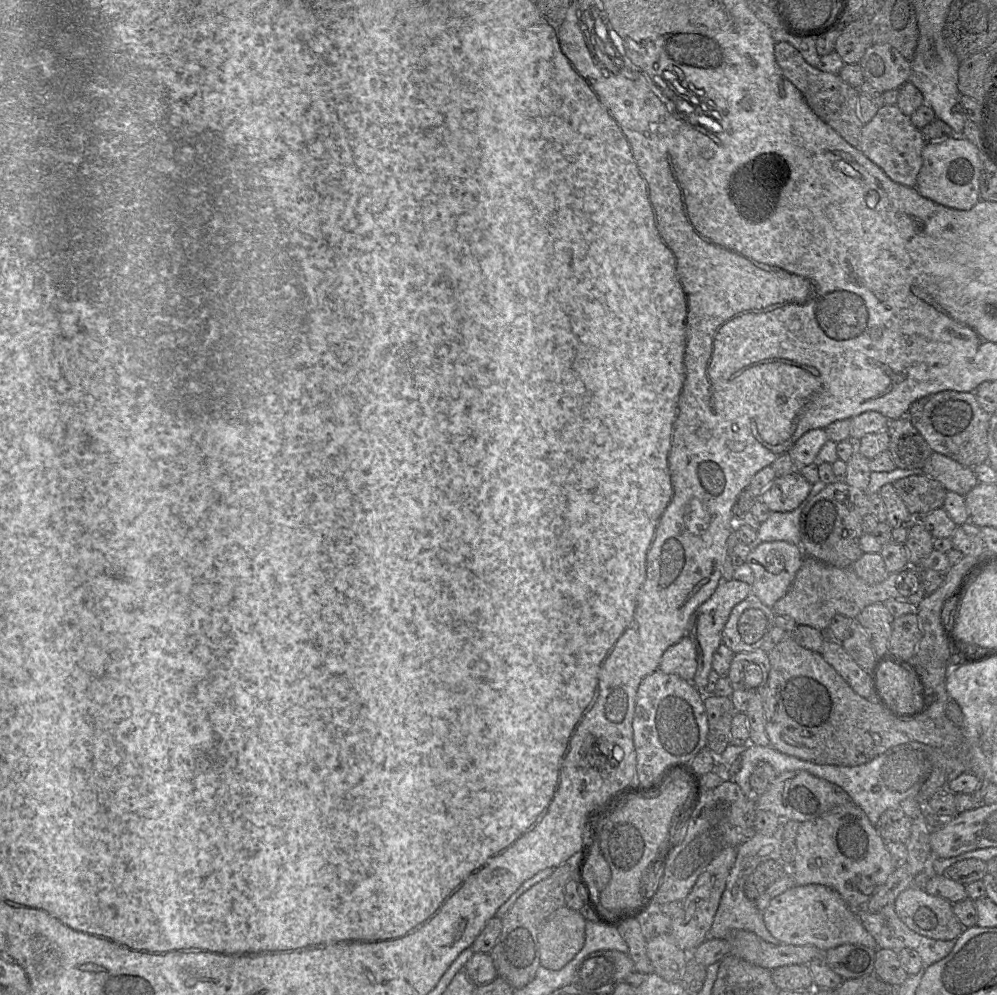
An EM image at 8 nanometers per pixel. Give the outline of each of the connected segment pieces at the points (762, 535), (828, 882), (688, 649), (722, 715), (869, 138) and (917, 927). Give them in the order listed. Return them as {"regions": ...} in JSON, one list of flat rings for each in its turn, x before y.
{"regions":[[[806,504,788,512,772,512,769,517,759,525,757,536,749,544,751,549,763,542,785,541,798,546,801,549,800,516]],[[852,801,834,807,816,819,800,823,796,836,796,848,794,861,787,866,787,873,793,877,795,886,821,884,832,888,855,911,865,906,896,869,886,842,870,822,864,810]],[[687,636,663,653,658,669,665,674,674,674,692,682,697,670,696,649]],[[704,696,708,719,707,748,720,755,731,743,731,722,736,714,730,697]],[[894,105,878,108,874,117,862,126,858,149,874,164,880,167,894,182,915,187,922,165,922,149,926,141,909,116]],[[910,887,893,903,901,921,912,931,927,938,955,941,965,929,948,900,932,896,924,889]]]}

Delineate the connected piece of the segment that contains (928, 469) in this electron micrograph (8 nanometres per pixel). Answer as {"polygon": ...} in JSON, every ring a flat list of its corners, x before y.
{"polygon":[[933,451,923,466,923,473,941,482,947,491,965,496,979,481,972,467]]}

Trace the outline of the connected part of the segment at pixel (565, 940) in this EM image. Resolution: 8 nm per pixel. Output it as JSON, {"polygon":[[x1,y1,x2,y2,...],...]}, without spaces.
{"polygon":[[567,906,554,911,538,933,540,965,548,970,557,971,568,964,584,945,586,921,580,911]]}

